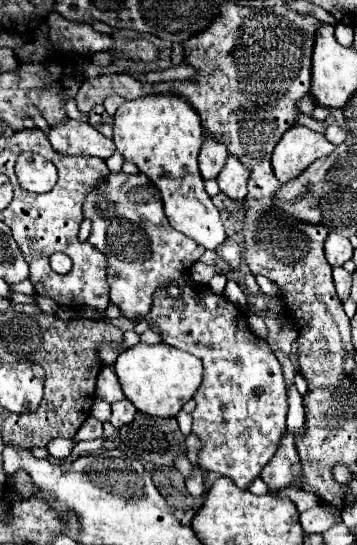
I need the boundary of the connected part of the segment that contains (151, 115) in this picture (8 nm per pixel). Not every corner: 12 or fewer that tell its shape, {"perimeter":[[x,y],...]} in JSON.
{"perimeter":[[174,92],[126,100],[116,150],[160,190],[172,228],[226,240],[204,190],[200,114]]}

